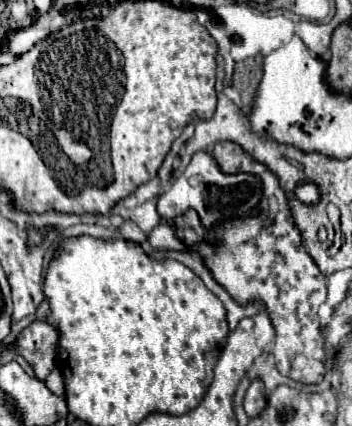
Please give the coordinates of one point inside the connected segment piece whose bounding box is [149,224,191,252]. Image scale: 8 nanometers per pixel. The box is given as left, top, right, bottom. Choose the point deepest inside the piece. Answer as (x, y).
(163, 237)

